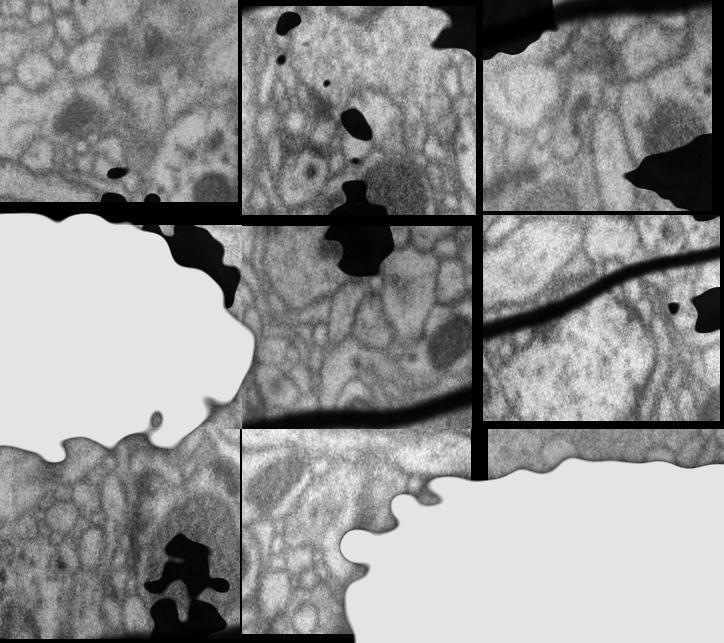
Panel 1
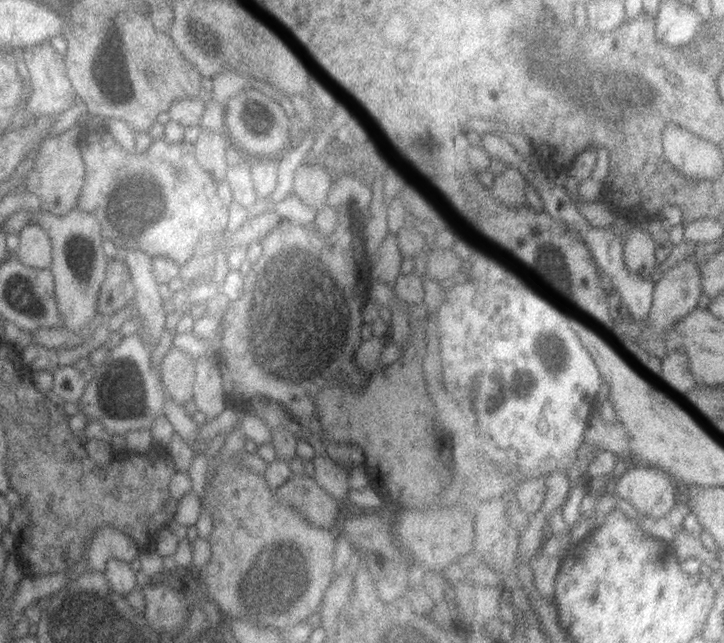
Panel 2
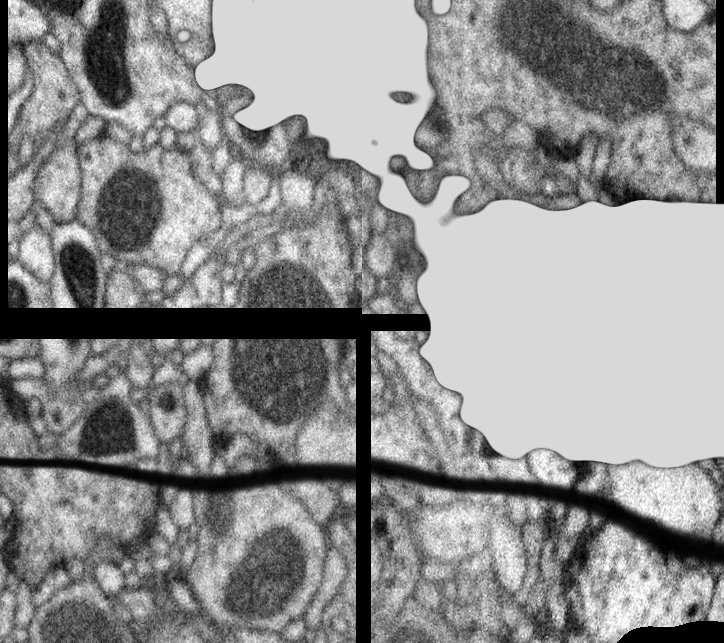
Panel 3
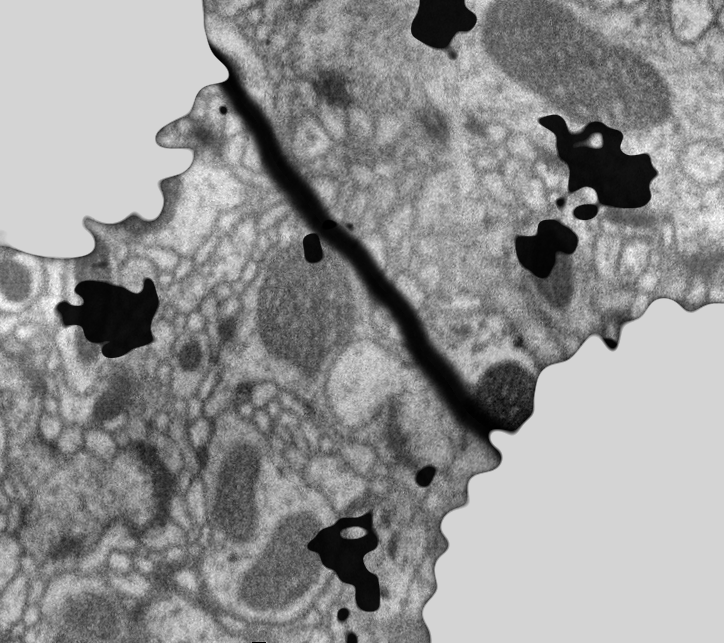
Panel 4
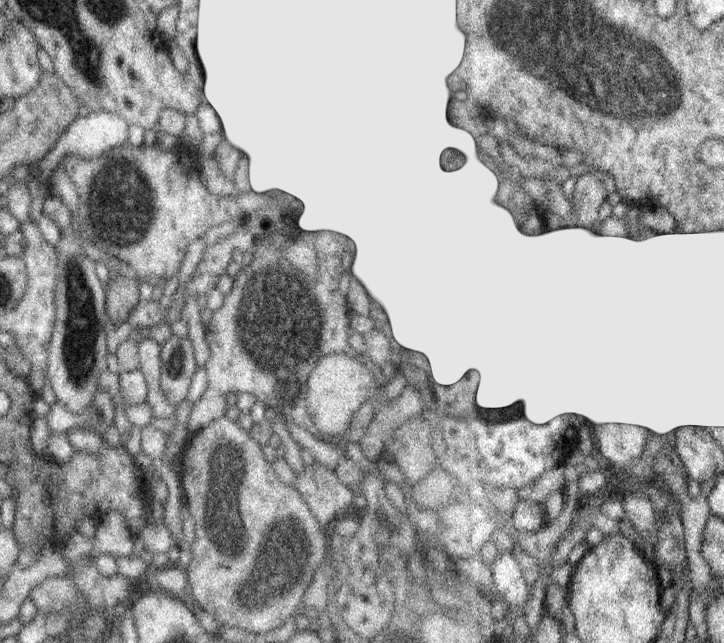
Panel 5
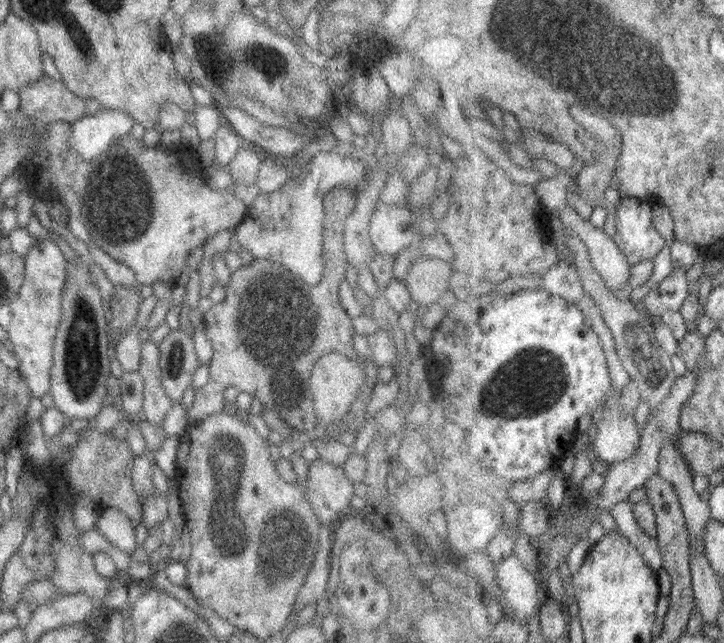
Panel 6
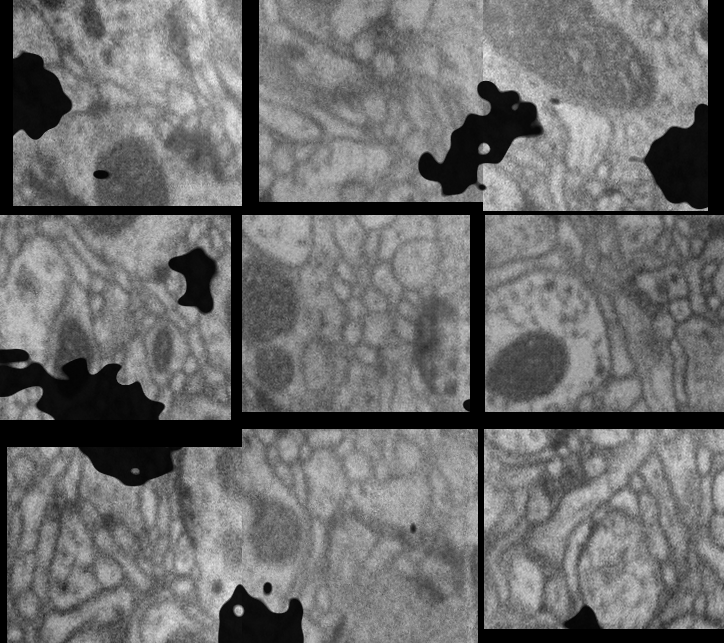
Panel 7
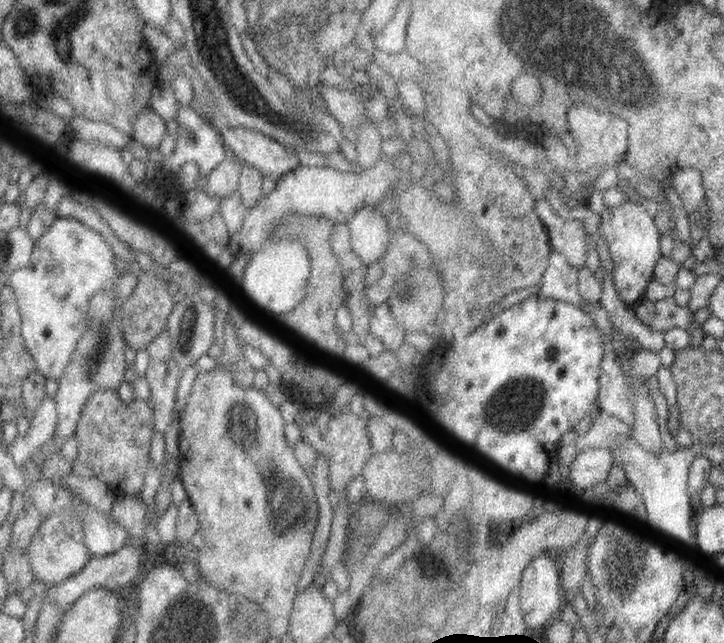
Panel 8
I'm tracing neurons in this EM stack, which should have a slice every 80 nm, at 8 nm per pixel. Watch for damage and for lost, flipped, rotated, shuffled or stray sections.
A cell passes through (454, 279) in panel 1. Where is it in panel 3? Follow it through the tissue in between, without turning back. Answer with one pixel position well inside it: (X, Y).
(34, 252)

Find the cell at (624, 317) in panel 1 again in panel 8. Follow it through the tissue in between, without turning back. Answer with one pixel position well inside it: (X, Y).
(638, 578)

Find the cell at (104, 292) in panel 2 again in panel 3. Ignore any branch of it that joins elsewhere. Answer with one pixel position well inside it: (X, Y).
(122, 295)

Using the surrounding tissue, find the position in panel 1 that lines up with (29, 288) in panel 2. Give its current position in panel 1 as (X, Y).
(453, 324)

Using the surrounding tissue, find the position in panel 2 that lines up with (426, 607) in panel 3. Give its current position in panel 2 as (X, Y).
(419, 602)

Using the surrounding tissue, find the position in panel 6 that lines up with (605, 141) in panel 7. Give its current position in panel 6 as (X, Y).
(622, 145)

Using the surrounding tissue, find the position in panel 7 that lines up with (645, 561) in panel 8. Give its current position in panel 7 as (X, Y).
(631, 569)

